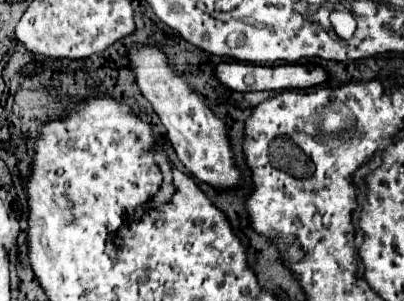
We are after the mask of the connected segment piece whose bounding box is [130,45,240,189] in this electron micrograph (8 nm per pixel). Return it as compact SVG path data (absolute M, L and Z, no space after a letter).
M138 45L130 51L130 61L136 71L136 83L142 91L142 95L152 103L156 115L162 119L162 125L166 127L168 139L178 155L178 159L184 163L184 167L200 181L230 189L240 185L240 171L232 163L232 151L226 137L226 125L218 117L212 115L212 111L206 107L206 103L200 101L200 97L180 79L168 65L166 55L160 53L156 47L144 47Z

